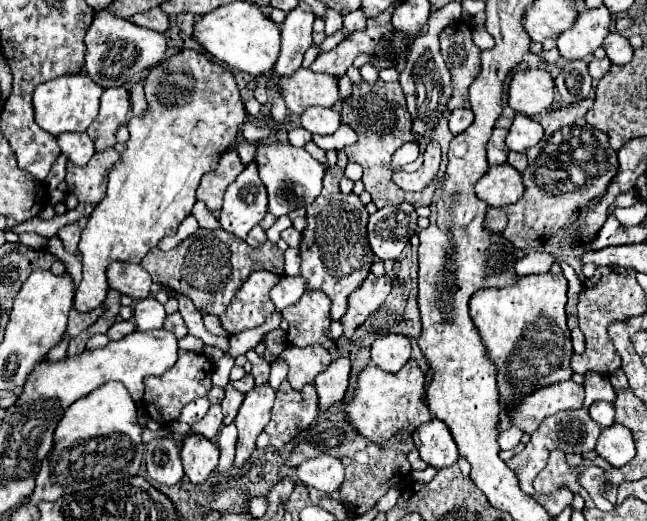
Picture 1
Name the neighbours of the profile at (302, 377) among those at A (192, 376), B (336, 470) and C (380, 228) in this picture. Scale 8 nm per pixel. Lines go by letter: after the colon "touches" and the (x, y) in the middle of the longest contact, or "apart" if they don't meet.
A: apart
B: apart
C: apart

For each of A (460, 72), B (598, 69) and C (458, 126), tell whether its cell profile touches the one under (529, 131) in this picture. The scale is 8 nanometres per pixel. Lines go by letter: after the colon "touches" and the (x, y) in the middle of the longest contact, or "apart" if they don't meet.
A: apart
B: apart
C: apart

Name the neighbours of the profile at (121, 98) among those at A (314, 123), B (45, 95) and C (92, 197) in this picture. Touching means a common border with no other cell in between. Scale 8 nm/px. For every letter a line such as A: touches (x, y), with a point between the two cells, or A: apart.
A: apart
B: touches (98, 110)
C: touches (104, 149)

